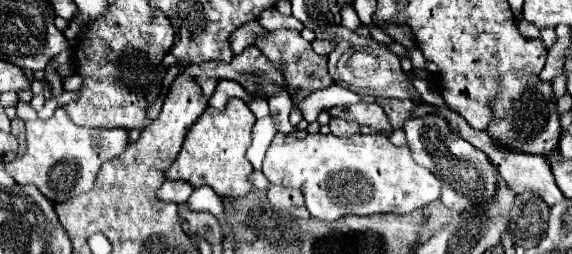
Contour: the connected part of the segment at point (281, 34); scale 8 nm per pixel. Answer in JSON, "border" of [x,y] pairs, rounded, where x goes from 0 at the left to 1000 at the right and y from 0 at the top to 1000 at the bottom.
{"border":[[[486,118],[486,126],[469,126],[462,142],[455,142],[448,165],[444,165],[465,220],[469,236],[490,268],[497,315],[500,315],[500,339],[507,354],[507,378],[514,394],[514,409],[521,409],[524,394],[531,394],[538,370],[559,354],[559,346],[573,346],[580,339],[580,307],[573,291],[573,228],[570,220],[559,220],[545,197],[542,165],[535,165],[528,150],[524,126],[517,118]]]}

